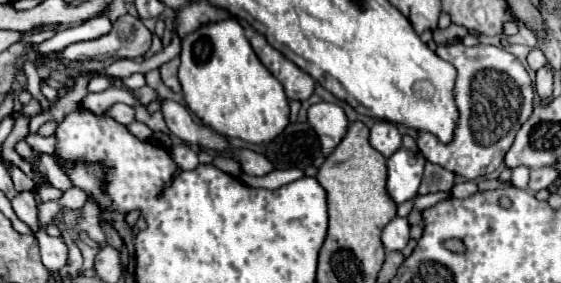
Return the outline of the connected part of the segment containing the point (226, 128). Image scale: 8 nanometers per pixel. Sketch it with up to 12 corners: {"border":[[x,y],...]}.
{"border":[[237,19],[185,37],[183,99],[253,145],[289,123]]}

